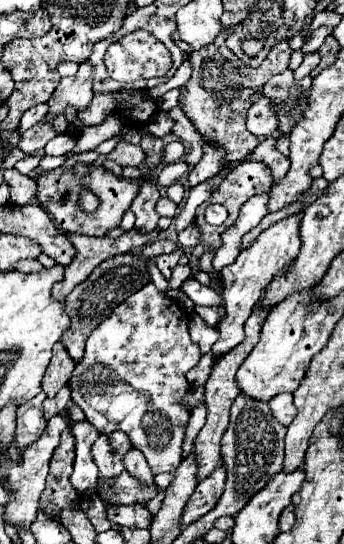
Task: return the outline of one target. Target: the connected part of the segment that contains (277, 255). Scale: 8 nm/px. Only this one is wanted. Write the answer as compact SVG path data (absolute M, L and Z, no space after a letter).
M303 210L287 216L285 220L275 222L267 230L263 230L247 248L243 248L231 266L221 270L221 274L219 274L223 280L223 294L221 296L223 296L223 308L227 312L227 318L223 320L223 324L219 324L221 338L217 340L217 344L211 350L215 358L229 352L239 342L243 342L243 338L245 338L243 324L251 316L263 290L269 286L273 276L279 272L285 272L287 264L291 264L291 260L297 256L297 252L301 248L301 236L299 236L301 218L303 218Z

